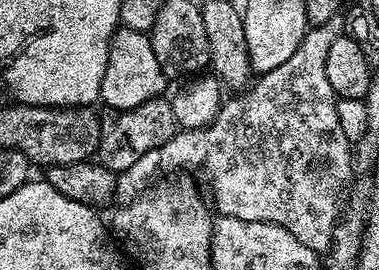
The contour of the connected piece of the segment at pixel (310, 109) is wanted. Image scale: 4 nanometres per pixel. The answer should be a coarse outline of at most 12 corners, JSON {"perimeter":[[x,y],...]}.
{"perimeter":[[307,29],[280,68],[116,178],[206,170],[219,215],[334,245],[356,164],[328,51]]}

